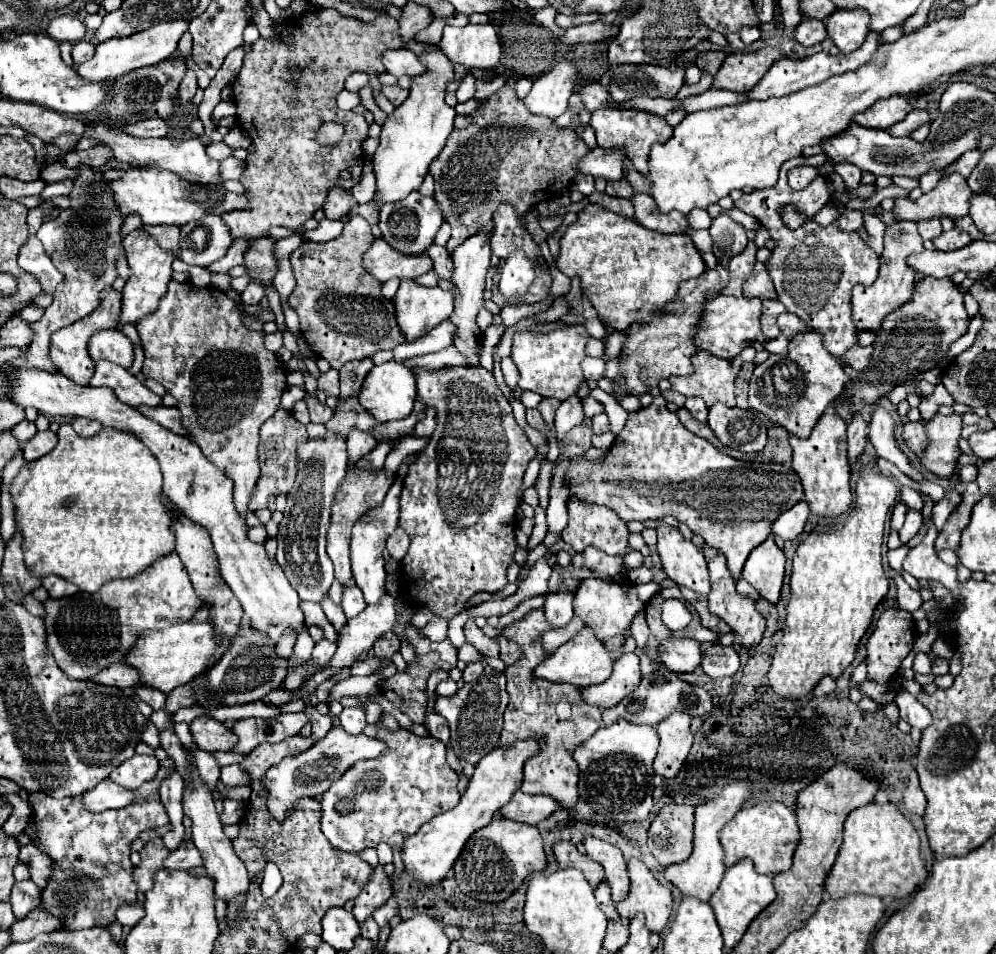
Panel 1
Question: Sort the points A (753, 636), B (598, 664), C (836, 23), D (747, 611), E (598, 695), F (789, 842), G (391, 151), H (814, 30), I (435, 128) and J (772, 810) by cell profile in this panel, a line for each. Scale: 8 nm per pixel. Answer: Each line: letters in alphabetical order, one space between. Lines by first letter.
A D
B
C
E
F J
G I
H

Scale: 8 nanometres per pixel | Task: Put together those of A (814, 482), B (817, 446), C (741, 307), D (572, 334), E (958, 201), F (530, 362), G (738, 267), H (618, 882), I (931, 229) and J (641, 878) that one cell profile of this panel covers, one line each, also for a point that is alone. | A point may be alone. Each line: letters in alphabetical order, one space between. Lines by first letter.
A B
C
D F
E
G
H
I
J

